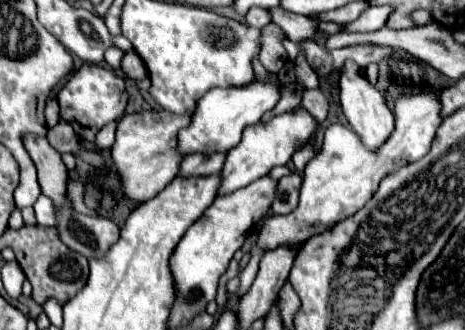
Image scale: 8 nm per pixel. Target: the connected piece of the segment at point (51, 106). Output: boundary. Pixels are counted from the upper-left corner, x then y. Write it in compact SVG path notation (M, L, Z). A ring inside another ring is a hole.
M50 94L50 100L46 100L46 124L48 128L56 126L58 124L58 102L56 102L56 96Z

